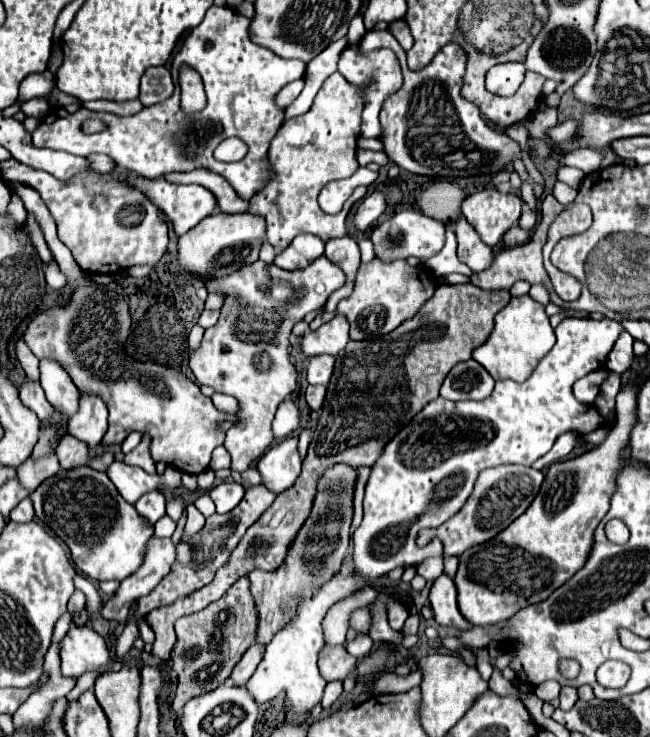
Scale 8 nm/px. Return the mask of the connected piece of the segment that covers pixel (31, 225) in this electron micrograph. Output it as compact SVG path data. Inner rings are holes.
M29 212L27 214L27 228L29 228L29 234L31 234L31 240L33 240L33 246L37 248L37 252L39 252L39 256L41 256L41 260L47 264L53 256L51 256L51 252L49 252L49 248L47 248L47 242L45 242L45 238L43 238L43 232L41 232L41 226L39 226L39 222L35 220L35 216Z

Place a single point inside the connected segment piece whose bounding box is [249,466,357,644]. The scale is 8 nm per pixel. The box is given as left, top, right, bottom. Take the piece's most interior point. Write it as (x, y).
(317, 553)

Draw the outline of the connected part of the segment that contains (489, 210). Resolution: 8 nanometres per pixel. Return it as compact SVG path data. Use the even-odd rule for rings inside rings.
M483 190L465 198L461 216L481 234L491 248L499 244L503 234L517 224L521 216L521 198L517 194L501 194L499 190Z

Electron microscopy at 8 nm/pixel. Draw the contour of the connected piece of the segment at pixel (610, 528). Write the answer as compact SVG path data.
M612 519L605 526L607 538L615 544L626 544L630 537L630 532L627 526L619 520Z

